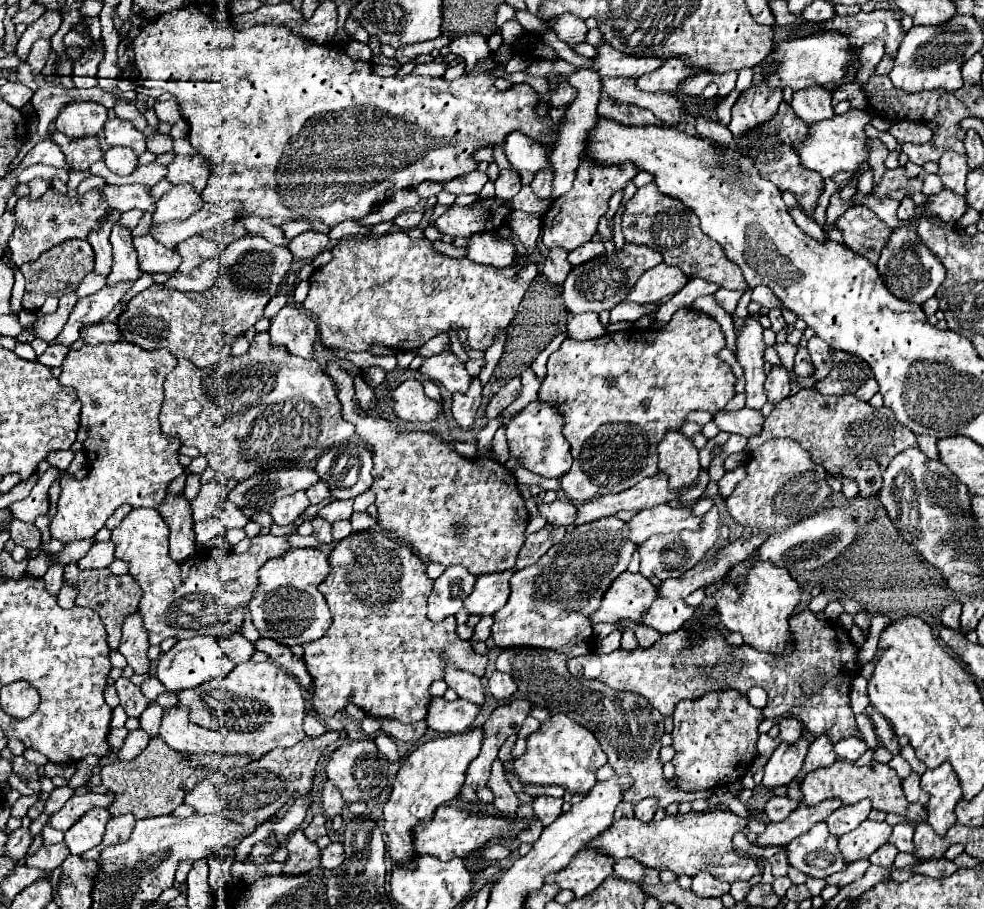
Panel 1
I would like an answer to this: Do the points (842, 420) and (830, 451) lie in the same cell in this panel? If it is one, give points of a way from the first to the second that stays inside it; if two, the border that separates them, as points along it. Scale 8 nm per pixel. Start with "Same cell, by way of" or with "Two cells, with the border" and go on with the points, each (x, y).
Same cell, by way of (838, 435)

